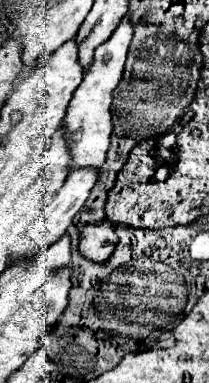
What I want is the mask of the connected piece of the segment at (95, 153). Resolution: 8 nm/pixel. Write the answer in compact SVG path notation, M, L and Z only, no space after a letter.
M124 17L114 31L114 35L96 49L94 65L84 73L84 81L74 91L74 97L68 105L68 113L64 117L64 139L70 149L72 163L68 165L70 171L76 169L100 169L106 161L106 151L110 145L112 135L112 115L110 115L110 103L112 103L112 91L120 83L120 77L124 73L126 53L128 45L132 41L132 23L128 17Z

